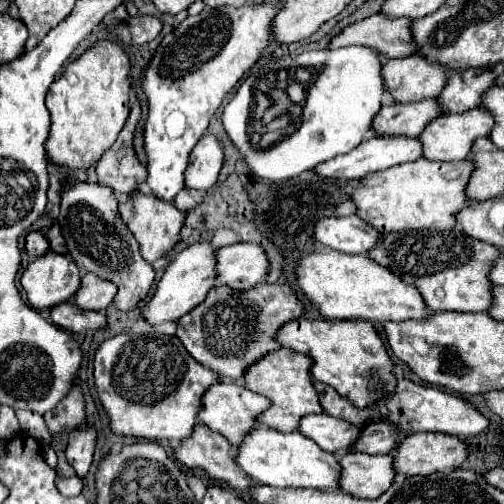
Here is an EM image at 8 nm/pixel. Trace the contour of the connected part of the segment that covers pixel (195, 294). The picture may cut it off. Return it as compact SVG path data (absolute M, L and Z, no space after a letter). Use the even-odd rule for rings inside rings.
M200 240L192 246L188 246L186 250L182 250L176 260L166 268L156 294L152 296L152 300L148 302L148 306L142 310L142 316L152 324L160 324L166 320L178 320L184 314L188 314L190 310L194 310L208 294L208 290L212 290L216 286L216 248L212 246L210 240Z

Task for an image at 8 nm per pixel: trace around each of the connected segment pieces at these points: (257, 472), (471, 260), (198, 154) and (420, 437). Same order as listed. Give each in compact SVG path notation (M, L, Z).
M268 426L254 428L238 448L236 462L240 468L260 484L276 488L316 488L316 490L338 490L342 466L336 454L322 450L314 440L300 432L278 432Z
M404 230L384 234L384 242L368 252L372 260L398 274L404 282L418 284L426 304L434 310L460 310L460 312L488 312L492 298L492 280L488 272L502 256L502 250L466 236L460 230Z
M204 134L190 152L190 166L186 172L188 188L208 190L210 186L214 186L222 162L224 162L224 154L220 142L212 134Z
M442 432L410 434L396 450L398 474L428 476L432 472L454 470L468 458L468 446L460 438Z

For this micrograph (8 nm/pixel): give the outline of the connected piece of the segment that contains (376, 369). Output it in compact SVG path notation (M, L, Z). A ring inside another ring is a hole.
M298 318L284 324L276 340L286 348L312 356L314 358L312 376L318 382L332 386L336 392L340 392L340 396L346 396L356 408L366 408L368 404L382 400L388 390L396 388L394 362L388 356L382 338L378 336L376 328L370 322Z

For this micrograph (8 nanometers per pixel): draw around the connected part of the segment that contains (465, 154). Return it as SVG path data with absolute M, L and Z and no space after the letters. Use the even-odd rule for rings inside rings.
M474 108L462 114L444 114L436 124L430 124L424 134L420 134L420 140L424 140L424 158L428 160L468 160L472 152L472 144L476 138L490 136L494 128L494 116L486 108Z

